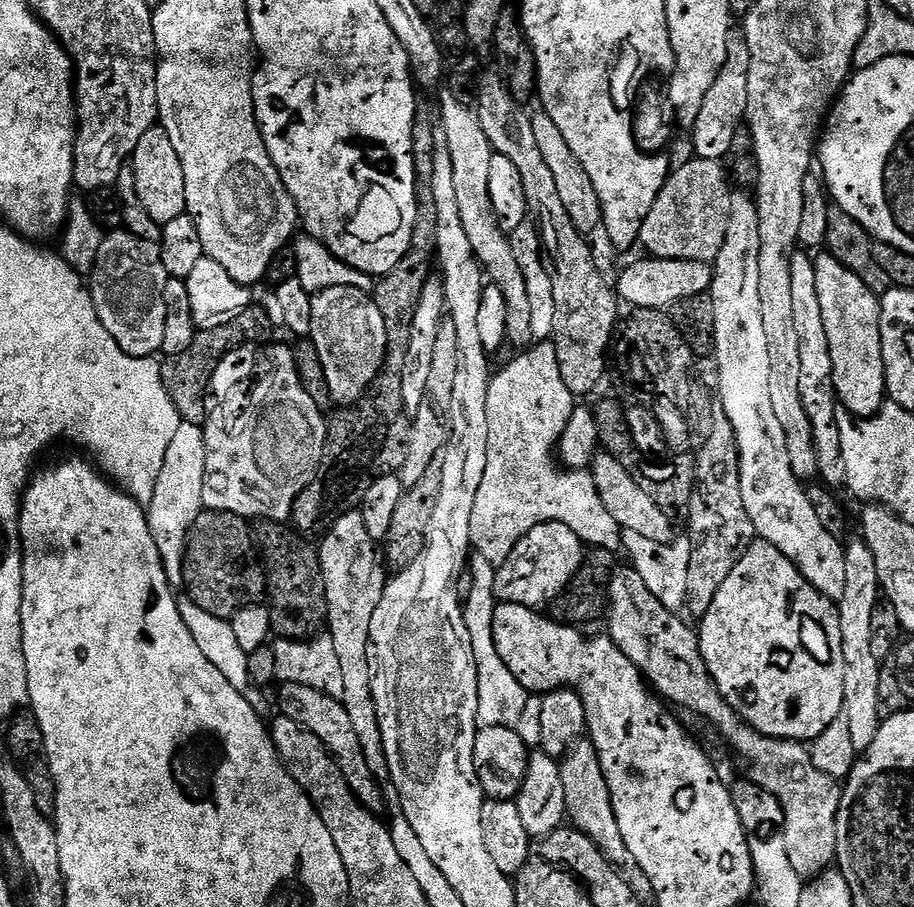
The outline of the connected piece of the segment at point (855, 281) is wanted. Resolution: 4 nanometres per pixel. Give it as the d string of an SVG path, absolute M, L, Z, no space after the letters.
M831 254L816 256L814 286L822 306L822 326L826 326L826 342L830 344L832 384L843 411L857 418L875 416L886 403L882 334L880 333L880 296Z

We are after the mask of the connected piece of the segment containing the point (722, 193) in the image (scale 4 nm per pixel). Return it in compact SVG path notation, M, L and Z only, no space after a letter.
M691 159L669 175L654 206L650 206L650 214L646 214L646 222L642 222L639 243L642 248L644 244L649 257L712 262L726 242L733 193L729 173L721 161Z

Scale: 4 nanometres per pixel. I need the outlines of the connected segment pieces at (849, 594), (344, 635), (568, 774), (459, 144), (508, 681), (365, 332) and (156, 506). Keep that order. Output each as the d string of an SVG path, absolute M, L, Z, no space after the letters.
M863 538L847 541L844 557L846 558L846 590L838 602L840 621L842 622L842 654L844 655L844 711L842 715L846 718L846 722L850 722L850 735L854 741L854 750L858 754L863 754L870 746L870 742L874 742L882 723L882 709L878 698L878 682L880 681L882 662L872 649L872 623L874 622L874 610L882 599L881 593L878 591L881 583L878 578L878 562L874 562L874 554Z
M359 510L346 512L332 521L322 539L324 541L318 544L318 555L328 603L326 632L332 637L334 651L338 654L338 663L342 669L342 703L346 714L350 714L350 723L354 726L354 734L358 734L358 742L362 742L366 766L370 766L377 781L384 782L389 779L389 774L382 746L380 719L372 693L370 622L374 618L374 610L378 610L378 602L382 602L386 564L381 553L380 556L376 553L377 541L370 538Z
M580 738L568 747L560 760L560 777L566 794L566 816L571 827L586 834L596 843L607 860L620 866L629 859L626 842L622 842L622 830L618 830L618 818L614 818L614 806L610 802L610 790L598 762L596 747L591 739Z
M441 91L440 108L438 104L438 124L442 129L442 139L450 146L450 163L454 166L454 190L458 197L458 215L462 218L462 227L466 230L466 238L470 238L470 246L474 246L476 260L486 273L487 279L498 290L502 290L502 298L506 298L506 340L516 350L524 350L533 343L532 315L530 314L530 294L526 294L526 278L522 274L522 266L518 266L518 258L514 258L512 241L509 233L499 228L498 218L490 202L489 173L493 150L490 138L482 131L475 111L469 105L458 102L450 91Z
M473 555L470 560L470 571L474 578L474 587L470 589L470 598L463 601L464 621L466 630L470 630L470 646L474 646L474 662L478 670L478 718L480 728L502 726L515 728L518 717L526 706L530 695L525 688L510 674L506 662L498 654L498 646L494 646L494 610L496 599L497 565L486 562L486 558Z
M354 286L324 288L312 296L310 330L310 343L316 347L316 356L324 371L324 384L333 402L336 406L359 402L385 367L384 348L389 347L386 322L375 299Z
M181 422L174 438L170 441L170 447L166 450L166 462L162 462L162 474L158 474L158 486L154 486L152 500L147 504L148 525L150 534L154 534L154 542L160 551L160 557L164 567L169 570L180 570L184 566L184 551L188 541L188 532L192 529L192 523L205 511L202 502L202 486L206 478L206 438L204 430L198 424L186 424Z

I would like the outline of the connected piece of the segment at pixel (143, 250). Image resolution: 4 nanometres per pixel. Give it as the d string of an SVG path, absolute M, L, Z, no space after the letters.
M112 230L105 235L90 273L90 291L98 322L110 330L110 338L126 354L146 358L160 352L168 313L164 283L169 280L159 244L146 242L127 230Z

